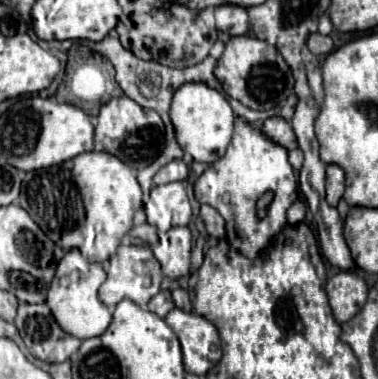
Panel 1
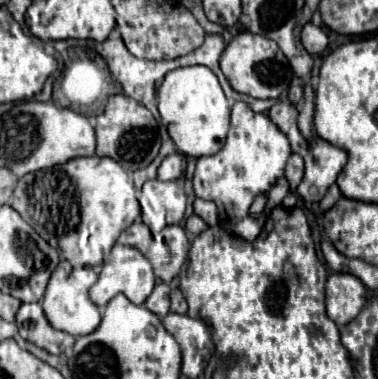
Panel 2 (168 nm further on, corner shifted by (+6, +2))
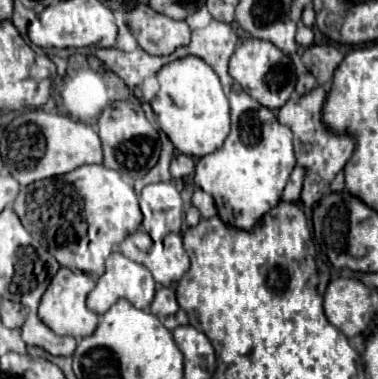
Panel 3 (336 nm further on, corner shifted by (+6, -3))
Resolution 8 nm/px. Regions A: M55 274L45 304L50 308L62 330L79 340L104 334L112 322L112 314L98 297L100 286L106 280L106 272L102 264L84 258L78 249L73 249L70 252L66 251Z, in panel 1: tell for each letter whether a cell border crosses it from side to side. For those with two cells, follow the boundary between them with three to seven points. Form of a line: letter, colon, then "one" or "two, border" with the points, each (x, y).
A: one

